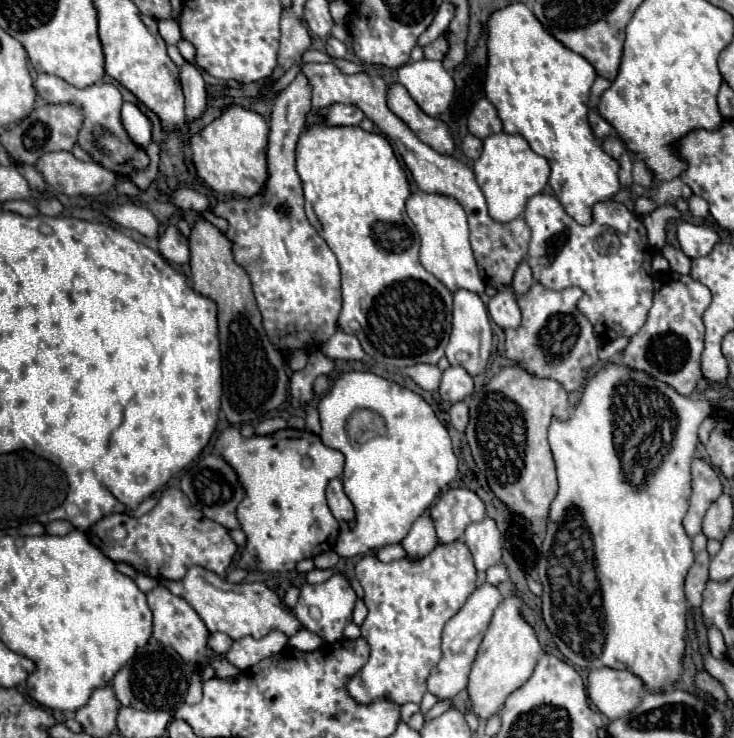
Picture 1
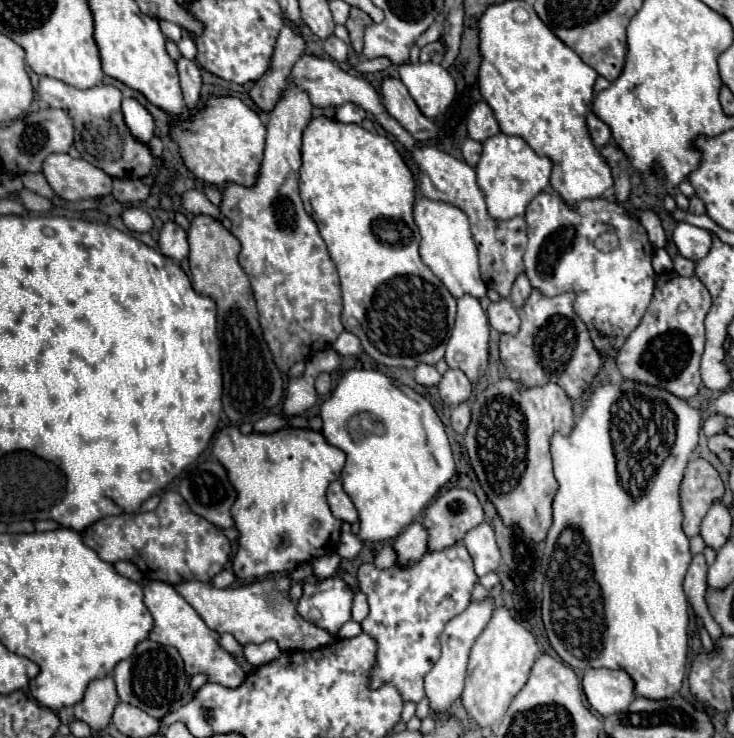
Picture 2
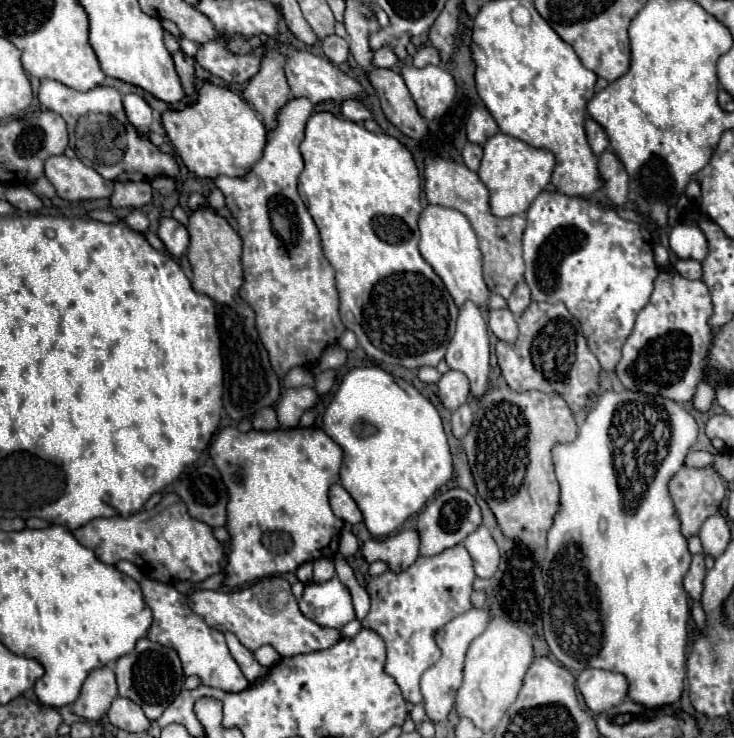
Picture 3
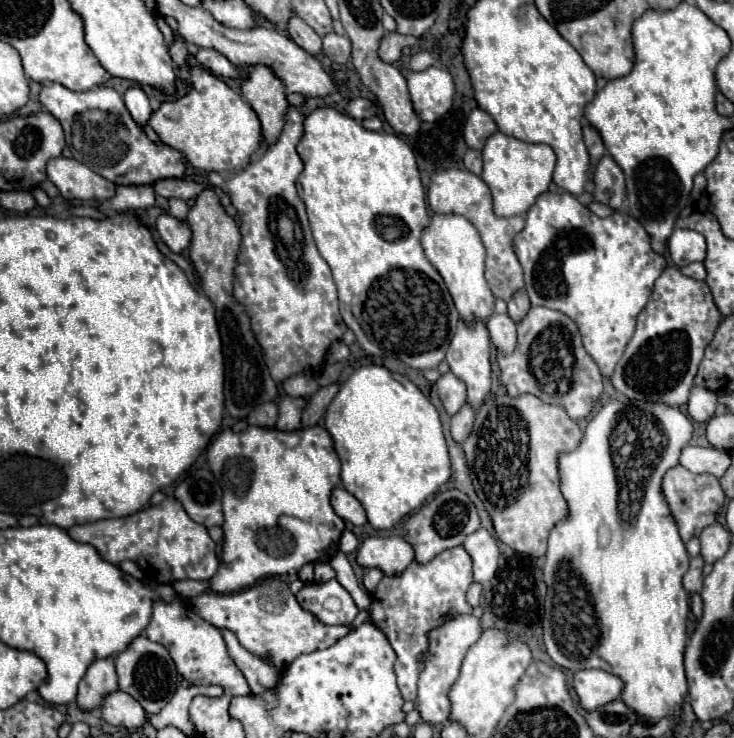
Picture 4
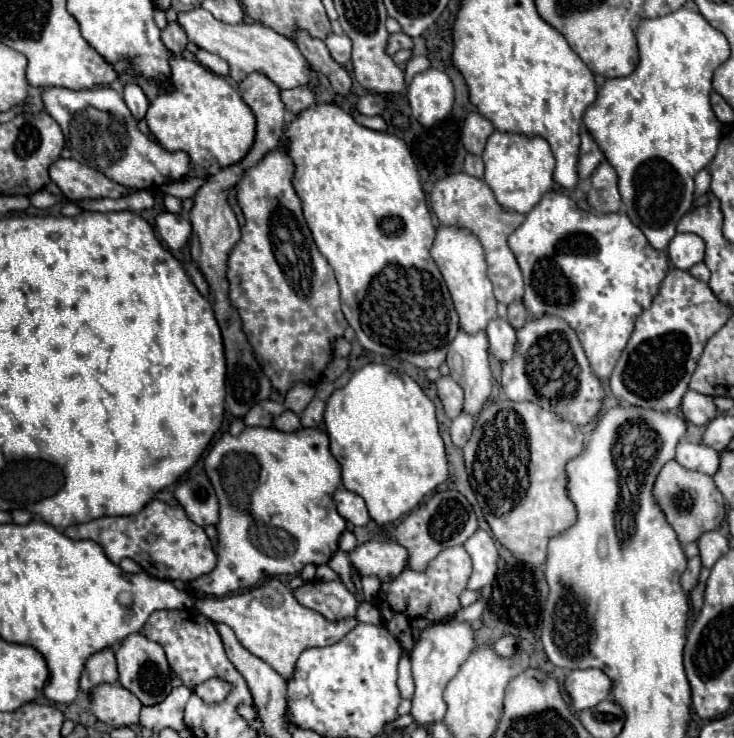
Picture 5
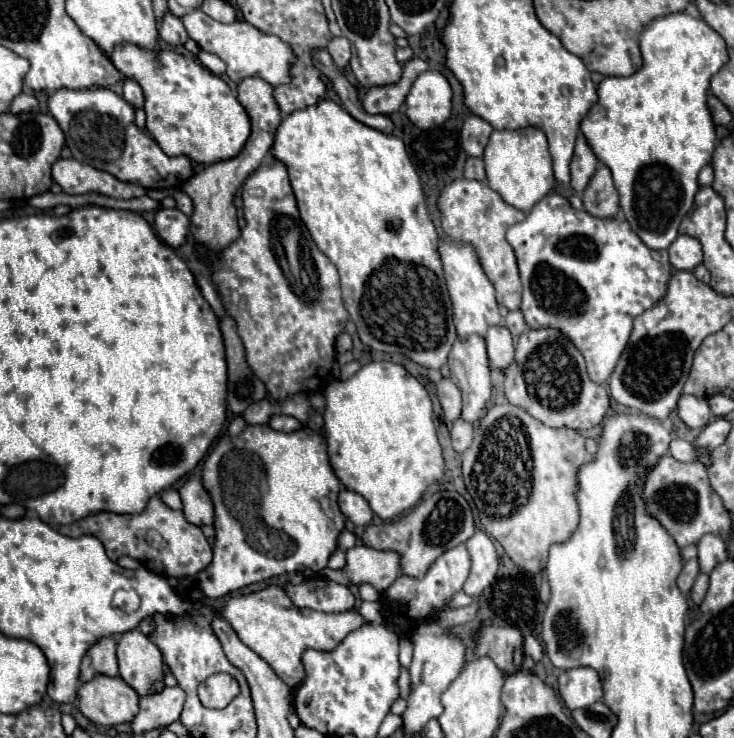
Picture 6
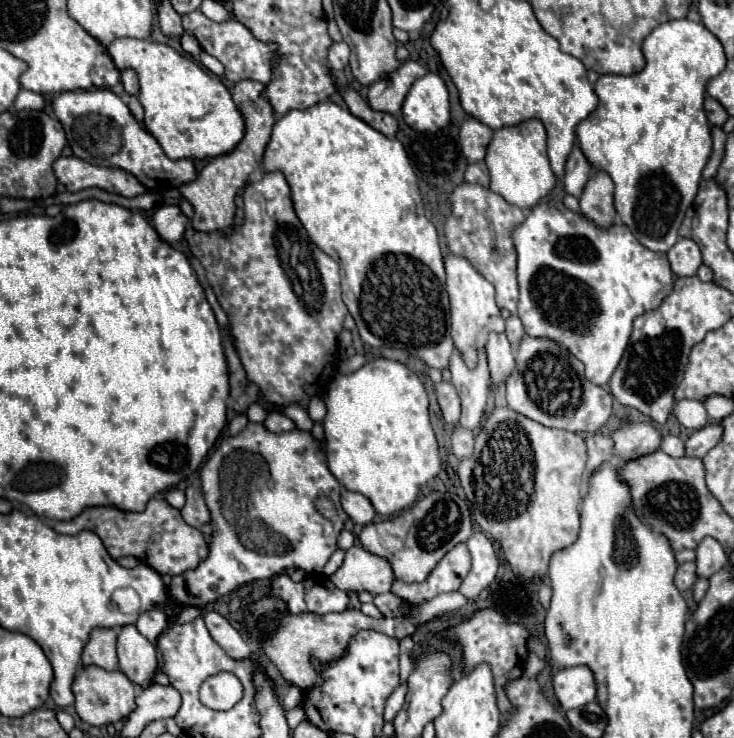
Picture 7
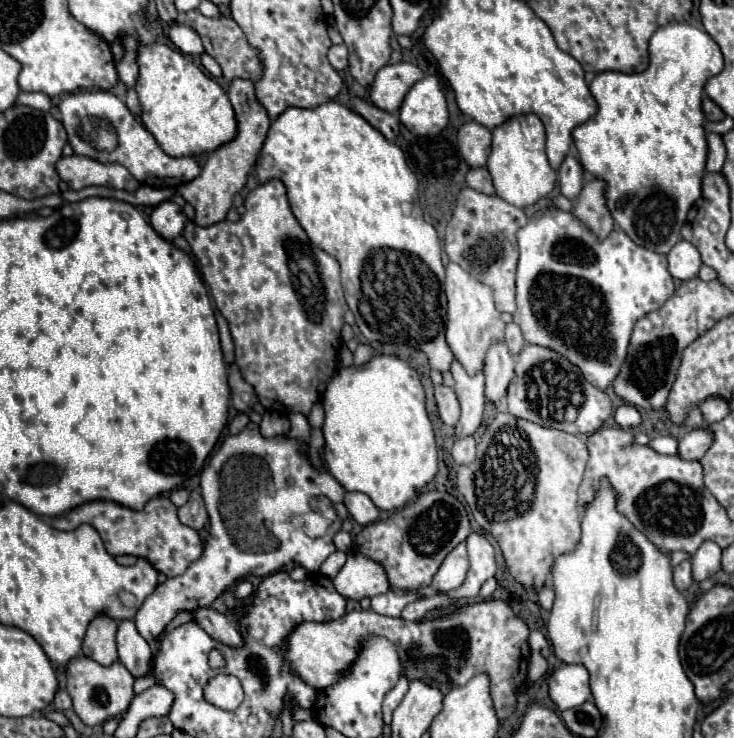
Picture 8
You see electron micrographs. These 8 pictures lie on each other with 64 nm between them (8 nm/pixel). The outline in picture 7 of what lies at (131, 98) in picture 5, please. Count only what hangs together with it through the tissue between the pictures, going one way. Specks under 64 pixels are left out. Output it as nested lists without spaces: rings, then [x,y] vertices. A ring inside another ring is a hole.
[[[130,68],[122,70],[120,74],[122,74],[122,84],[124,84],[124,90],[126,90],[128,94],[138,94],[138,76],[136,76]]]

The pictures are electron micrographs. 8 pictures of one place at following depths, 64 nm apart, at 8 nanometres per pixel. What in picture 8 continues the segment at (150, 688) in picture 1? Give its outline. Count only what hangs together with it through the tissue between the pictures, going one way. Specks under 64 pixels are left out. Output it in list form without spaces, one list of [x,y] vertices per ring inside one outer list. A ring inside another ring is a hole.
[[[120,620],[118,624],[118,658],[132,672],[132,676],[144,676],[150,670],[152,650],[140,636],[132,620]]]

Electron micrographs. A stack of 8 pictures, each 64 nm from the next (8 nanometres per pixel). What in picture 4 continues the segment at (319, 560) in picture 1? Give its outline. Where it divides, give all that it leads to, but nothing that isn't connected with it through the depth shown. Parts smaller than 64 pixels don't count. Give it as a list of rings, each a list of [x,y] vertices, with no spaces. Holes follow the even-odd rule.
[[[318,562],[316,564],[316,580],[318,582],[326,582],[326,580],[332,580],[332,578],[336,578],[332,566],[326,564],[326,562]]]

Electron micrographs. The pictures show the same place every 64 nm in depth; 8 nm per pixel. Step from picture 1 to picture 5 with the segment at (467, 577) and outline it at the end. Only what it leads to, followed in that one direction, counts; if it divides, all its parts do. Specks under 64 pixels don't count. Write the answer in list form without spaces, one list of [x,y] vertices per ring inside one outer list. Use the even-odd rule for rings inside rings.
[[[452,546],[442,550],[424,572],[412,572],[406,568],[398,578],[390,582],[390,592],[388,584],[382,584],[376,596],[376,606],[380,608],[382,622],[398,638],[402,650],[412,650],[418,632],[432,624],[426,614],[454,614],[460,610],[458,596],[466,588],[470,572],[472,564],[464,546]],[[400,658],[400,664],[398,664],[398,688],[402,692],[402,698],[410,698],[414,694],[414,682],[412,682],[410,660],[408,658]]]

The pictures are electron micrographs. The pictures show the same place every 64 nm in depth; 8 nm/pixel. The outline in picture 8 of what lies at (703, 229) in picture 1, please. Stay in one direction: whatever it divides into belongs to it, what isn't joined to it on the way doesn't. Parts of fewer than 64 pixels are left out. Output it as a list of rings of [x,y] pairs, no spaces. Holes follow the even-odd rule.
[[[680,240],[668,252],[668,272],[674,280],[684,282],[684,280],[696,278],[700,266],[702,266],[702,260],[700,260],[698,250],[686,240]]]

